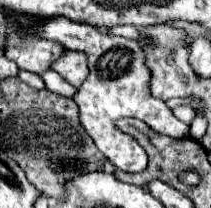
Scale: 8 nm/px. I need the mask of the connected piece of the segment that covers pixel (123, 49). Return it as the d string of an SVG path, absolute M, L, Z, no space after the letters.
M17 16L17 22L23 26L29 24L29 34L59 42L65 48L66 45L75 45L74 49L86 53L89 78L81 84L81 90L75 94L75 102L81 108L83 128L89 134L93 134L97 148L109 158L111 164L127 172L141 172L147 168L145 150L133 136L115 128L115 120L119 118L143 120L147 122L147 126L151 126L151 130L165 136L173 136L173 138L187 136L187 126L173 116L171 108L163 100L157 100L151 96L151 90L149 90L151 70L145 64L145 52L137 40L105 34L105 32L99 32L95 26L71 22L67 18L51 18L41 24L33 24L29 18Z

